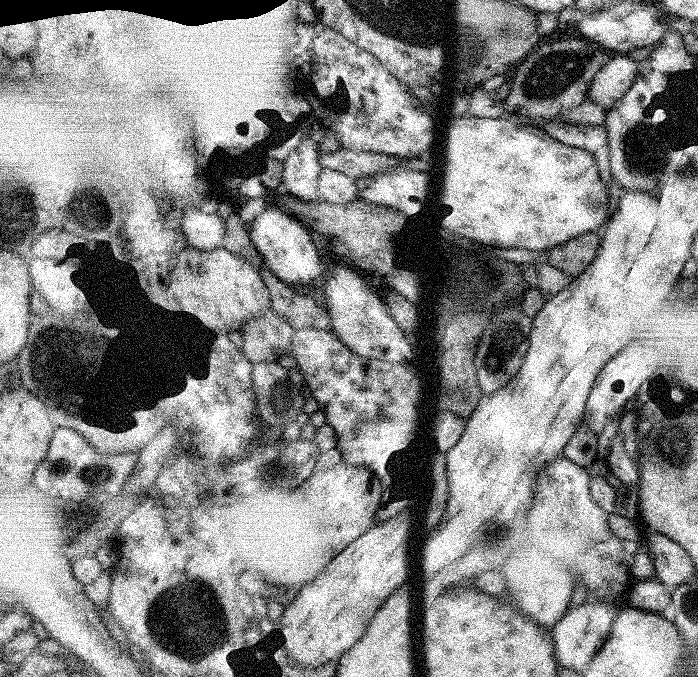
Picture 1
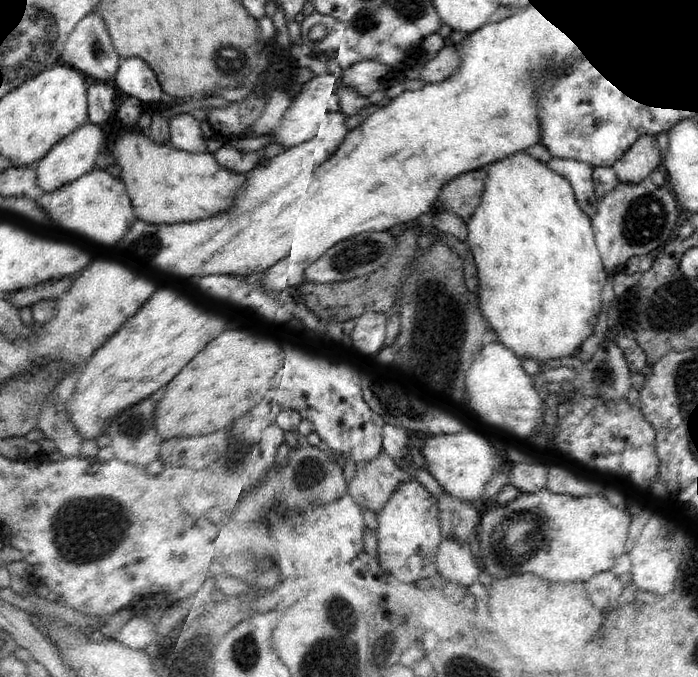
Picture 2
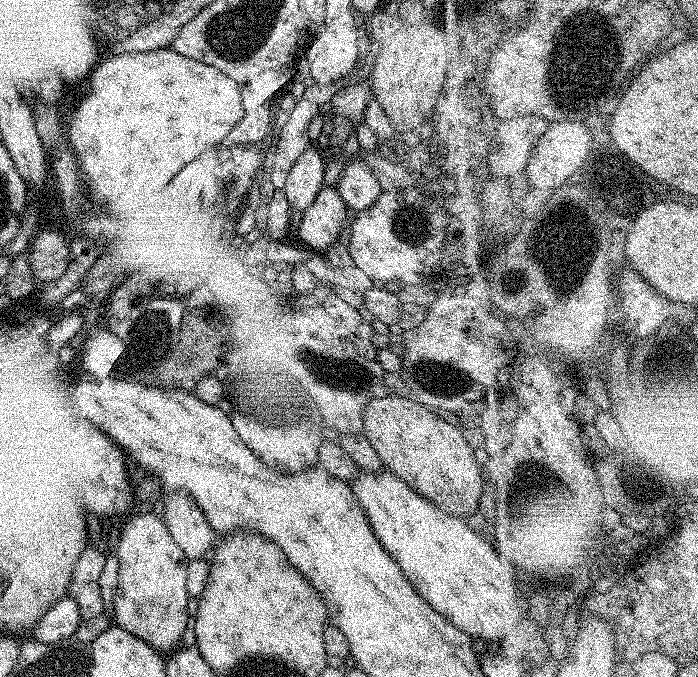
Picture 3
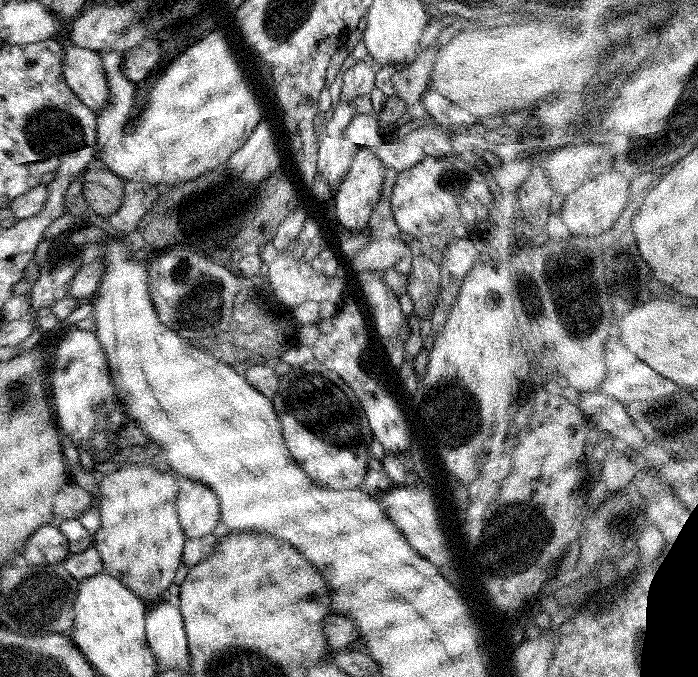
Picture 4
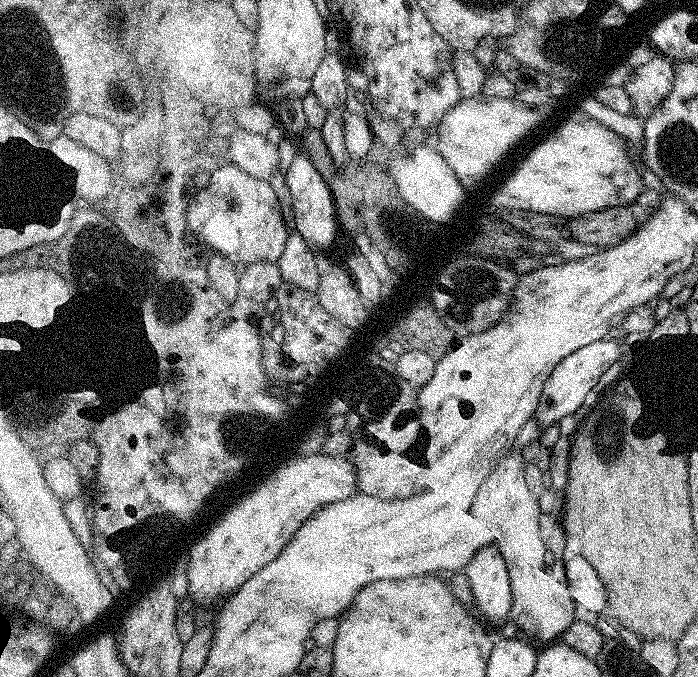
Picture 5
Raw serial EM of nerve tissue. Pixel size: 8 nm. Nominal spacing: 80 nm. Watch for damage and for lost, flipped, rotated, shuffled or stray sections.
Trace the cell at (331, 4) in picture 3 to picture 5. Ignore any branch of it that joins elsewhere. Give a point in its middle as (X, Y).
(293, 37)

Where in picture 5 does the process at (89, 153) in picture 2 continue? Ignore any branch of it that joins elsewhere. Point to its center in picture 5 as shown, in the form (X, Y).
(513, 664)

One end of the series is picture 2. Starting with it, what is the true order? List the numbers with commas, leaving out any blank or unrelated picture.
2, 1, 5, 4, 3

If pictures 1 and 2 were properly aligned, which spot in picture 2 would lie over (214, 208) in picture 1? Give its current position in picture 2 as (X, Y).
(478, 536)

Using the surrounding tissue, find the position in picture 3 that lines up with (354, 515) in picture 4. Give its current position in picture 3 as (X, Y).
(319, 501)

